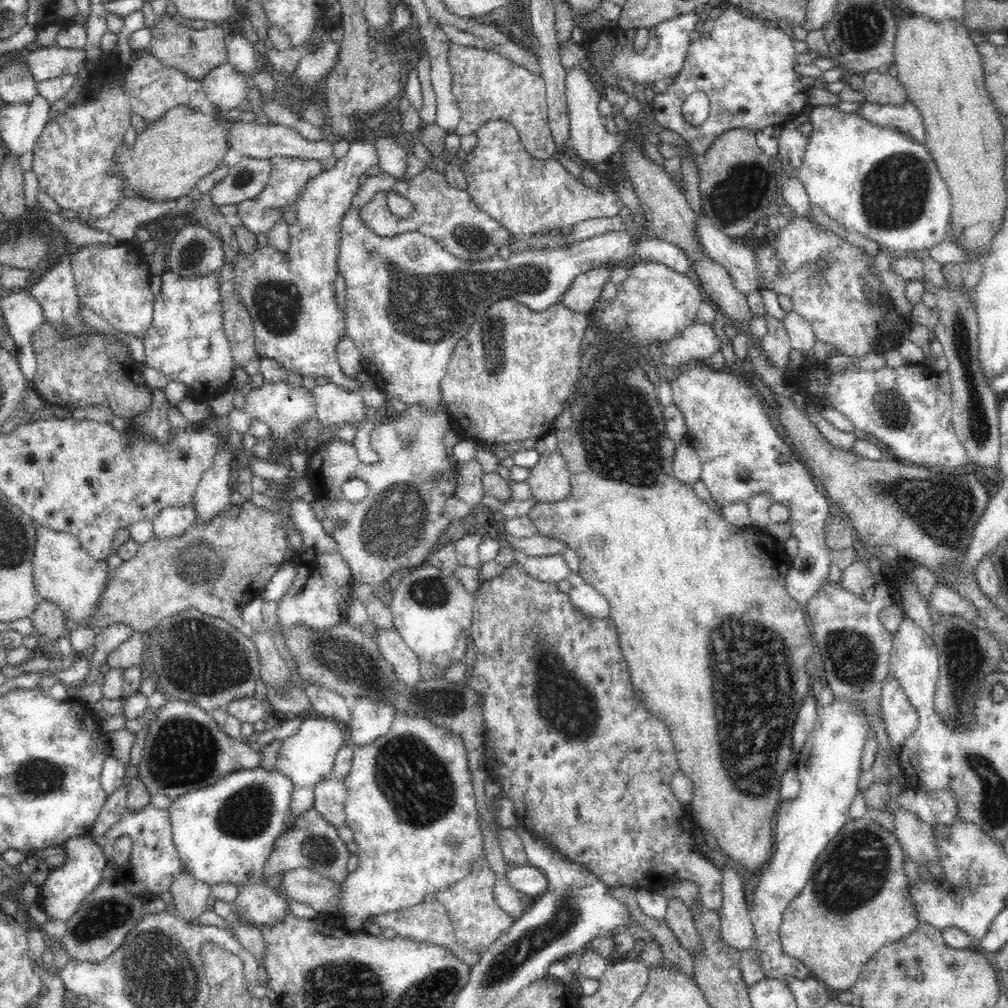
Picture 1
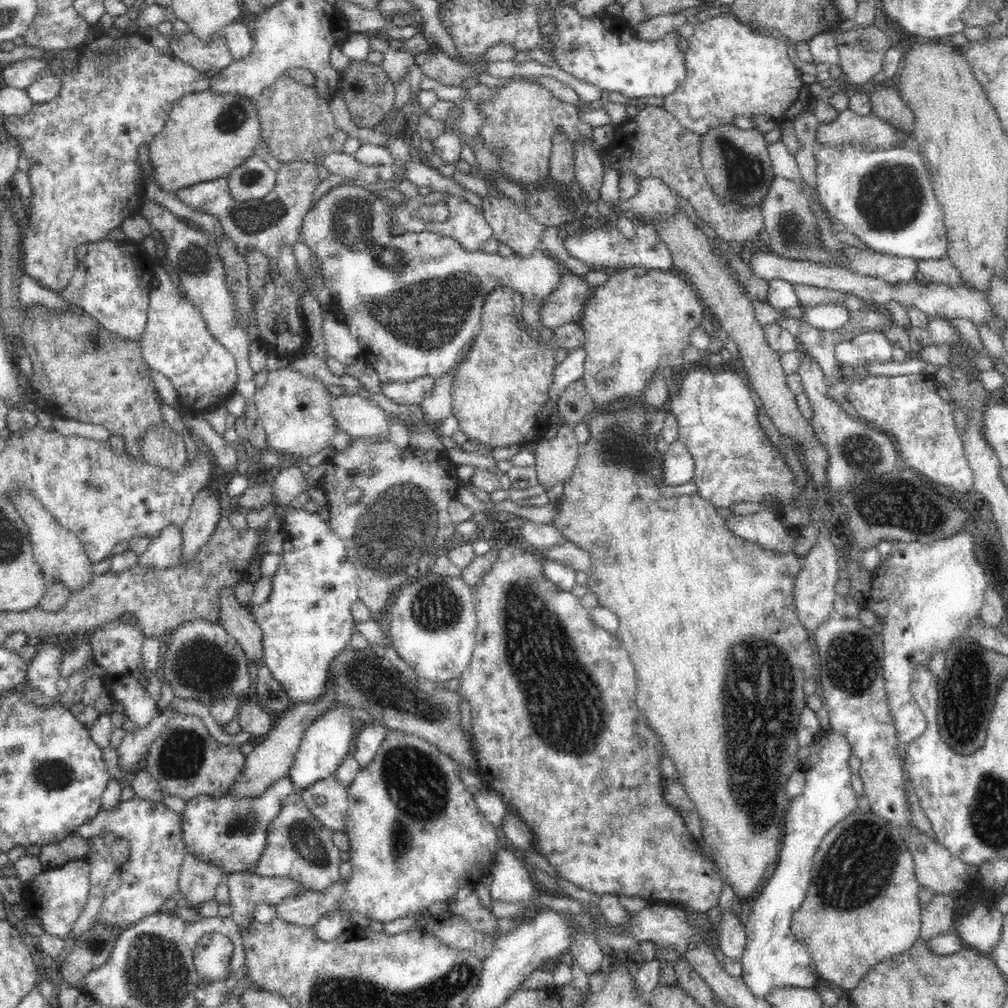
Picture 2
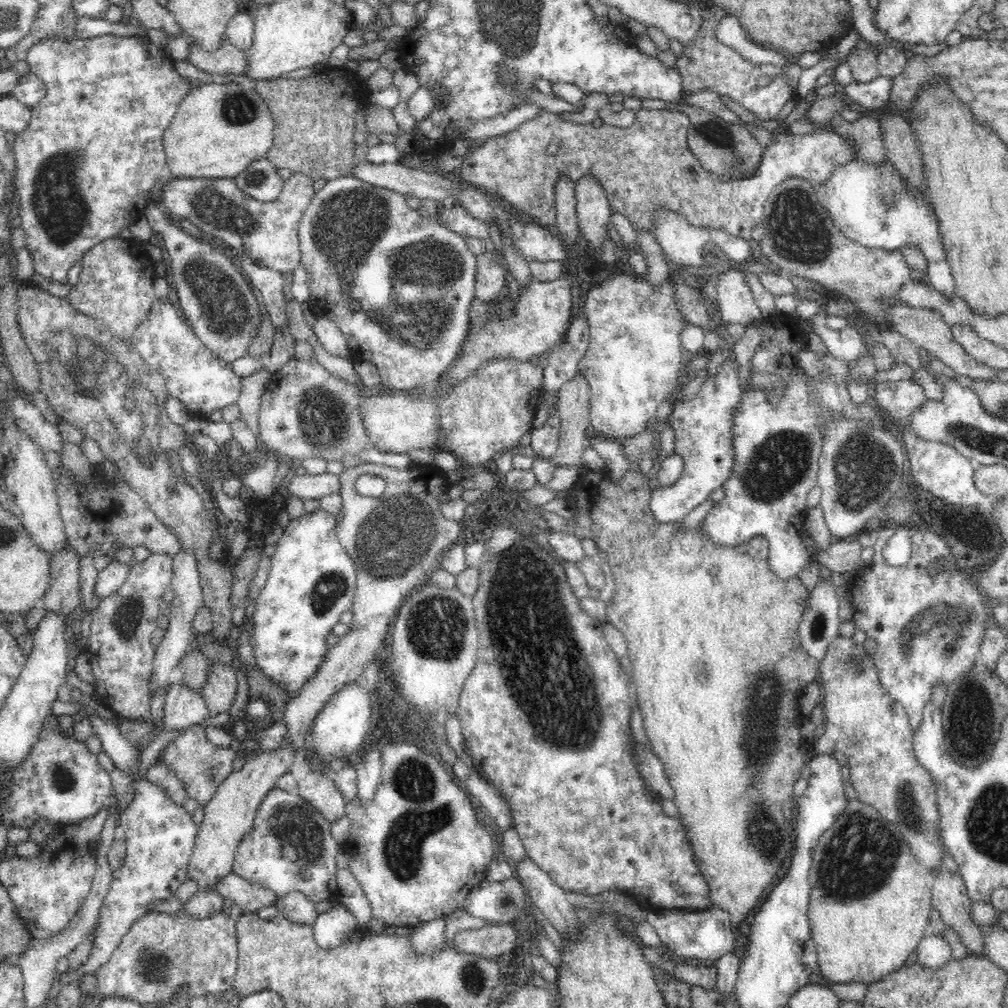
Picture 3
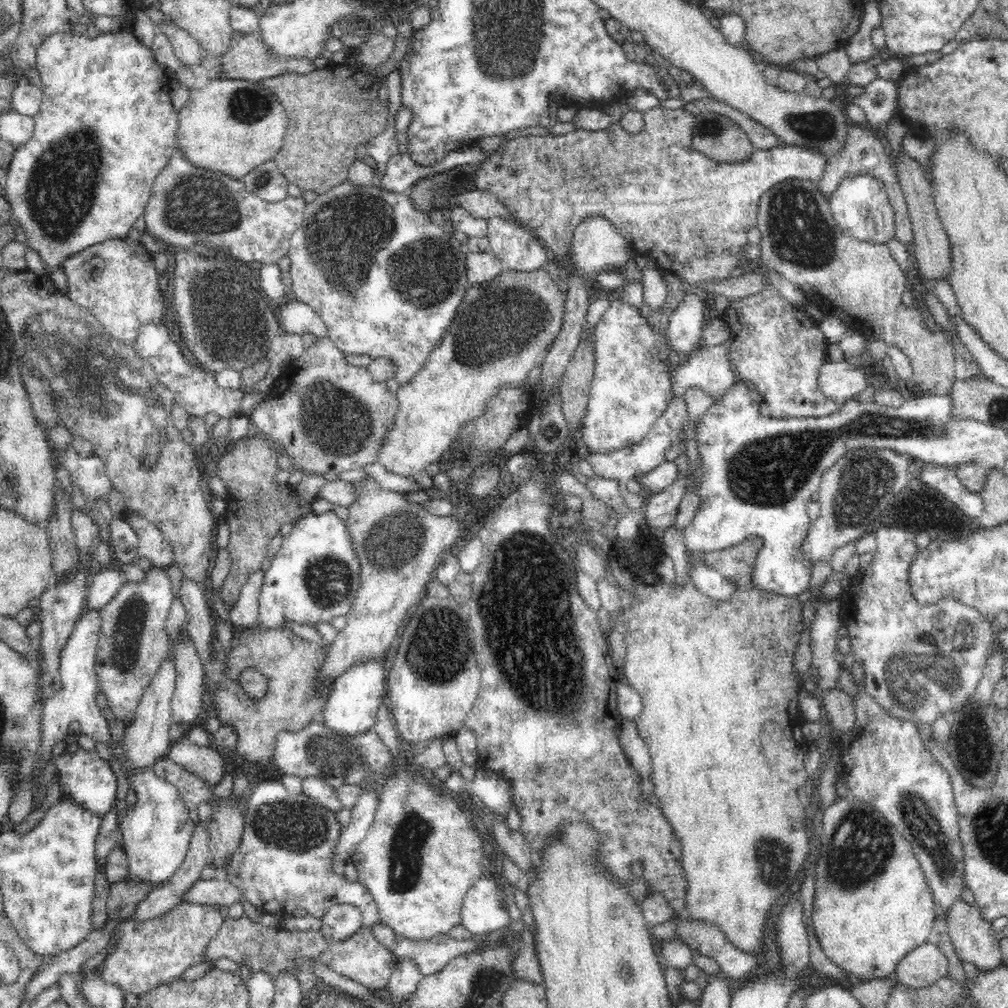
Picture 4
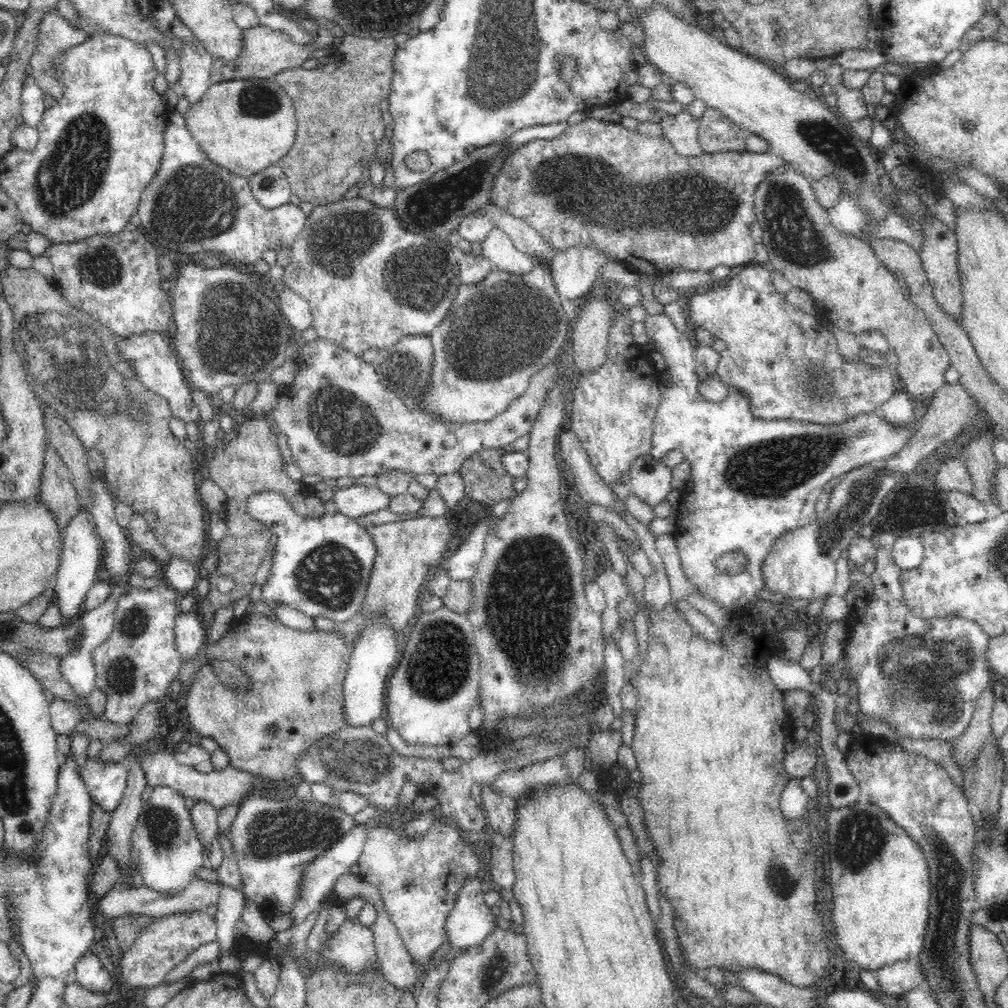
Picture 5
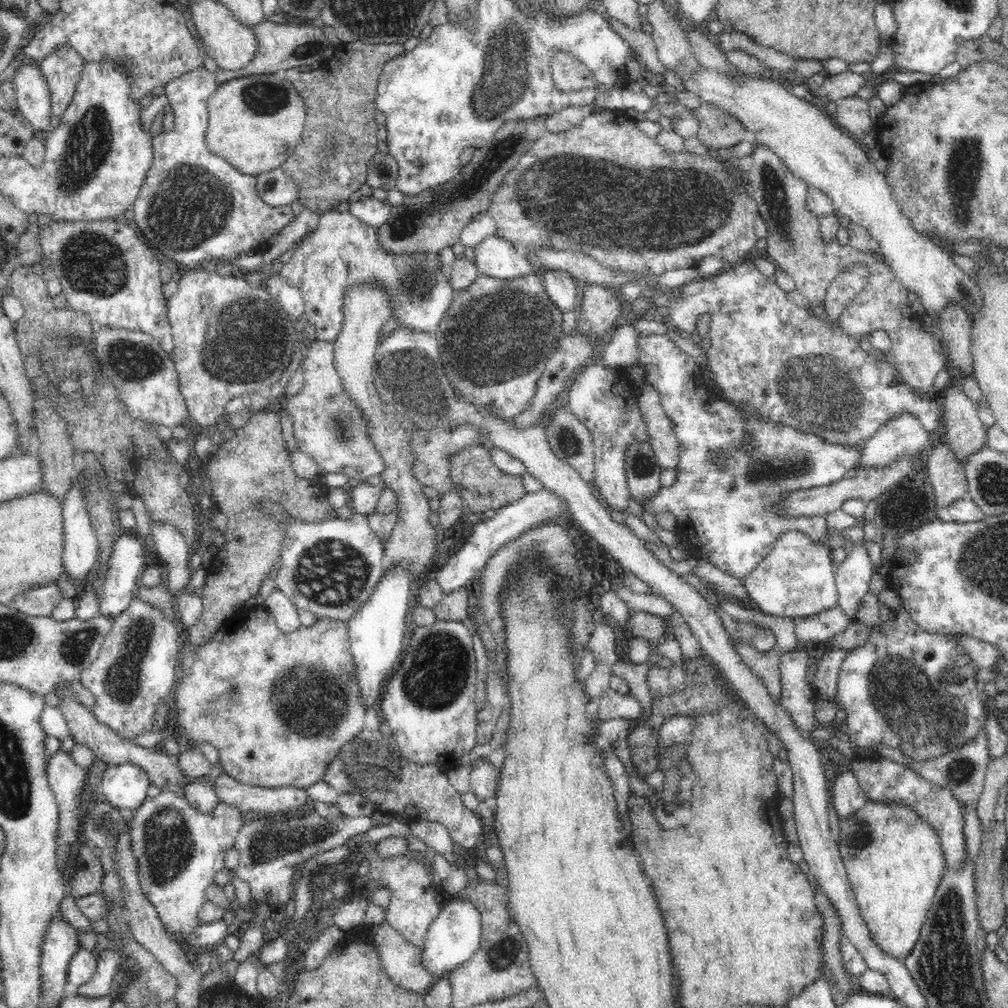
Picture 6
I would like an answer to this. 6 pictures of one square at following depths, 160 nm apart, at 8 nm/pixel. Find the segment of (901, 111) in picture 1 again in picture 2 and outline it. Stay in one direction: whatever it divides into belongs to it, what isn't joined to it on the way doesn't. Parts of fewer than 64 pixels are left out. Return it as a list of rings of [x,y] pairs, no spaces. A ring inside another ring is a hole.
[[[848,108],[839,113],[839,116],[826,124],[820,124],[816,132],[816,148],[824,145],[842,145],[848,142],[858,142],[860,145],[878,146],[880,149],[897,149],[898,145],[907,144],[907,148],[918,149],[915,140],[915,134],[911,130],[904,132],[902,129],[896,129],[896,126],[888,125],[888,122],[882,121],[880,117],[872,114],[862,116],[852,109]]]

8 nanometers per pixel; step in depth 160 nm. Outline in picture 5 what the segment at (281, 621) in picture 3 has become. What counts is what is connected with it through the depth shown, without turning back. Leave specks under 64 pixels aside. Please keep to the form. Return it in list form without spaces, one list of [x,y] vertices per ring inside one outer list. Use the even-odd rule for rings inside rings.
[[[277,492],[250,497],[247,511],[277,536],[262,602],[268,606],[282,602],[314,620],[324,617],[338,625],[361,612],[376,556],[376,545],[364,527],[340,512],[326,512],[318,518],[302,516]]]

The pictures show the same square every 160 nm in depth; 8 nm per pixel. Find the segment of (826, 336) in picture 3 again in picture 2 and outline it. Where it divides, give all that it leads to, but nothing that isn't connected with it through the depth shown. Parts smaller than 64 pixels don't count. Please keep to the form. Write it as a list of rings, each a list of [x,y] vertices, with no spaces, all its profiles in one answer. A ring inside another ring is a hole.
[[[861,332],[854,338],[836,344],[834,356],[839,363],[852,367],[866,367],[874,362],[890,362],[892,343],[882,332]]]

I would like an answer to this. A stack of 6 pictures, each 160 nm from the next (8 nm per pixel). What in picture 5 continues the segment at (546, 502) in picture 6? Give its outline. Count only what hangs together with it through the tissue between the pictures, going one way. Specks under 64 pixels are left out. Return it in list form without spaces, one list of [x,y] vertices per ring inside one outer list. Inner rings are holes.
[[[488,521],[478,522],[464,542],[446,556],[444,565],[451,580],[470,580],[476,574],[488,530]]]

